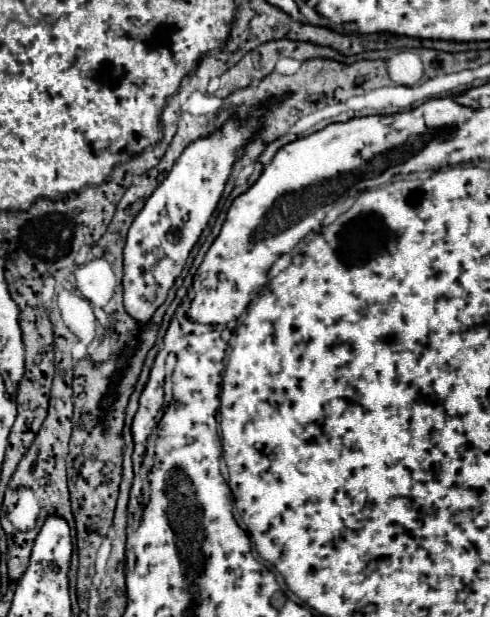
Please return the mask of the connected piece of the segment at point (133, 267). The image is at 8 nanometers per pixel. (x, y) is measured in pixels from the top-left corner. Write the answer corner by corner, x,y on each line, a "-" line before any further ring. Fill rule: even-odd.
231,118
213,136
199,138
189,144
167,178
157,186
143,210
133,220
125,242
127,270
123,274
123,298
125,310
139,322
147,322
153,316
157,306
161,306
167,298
175,278
183,270
191,248
199,240
213,210
217,208
237,154
253,134
249,124
257,128
255,120
241,124
239,120

